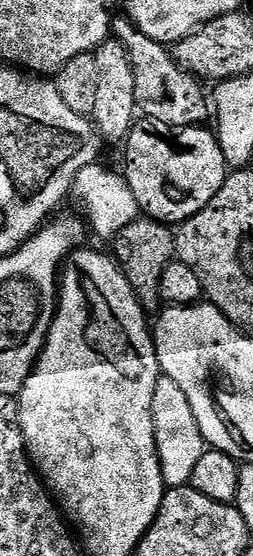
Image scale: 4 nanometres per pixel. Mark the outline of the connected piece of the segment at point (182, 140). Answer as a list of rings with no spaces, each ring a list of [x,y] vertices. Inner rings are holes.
[[[150,119],[151,121],[136,120],[131,126],[131,132],[125,138],[127,145],[127,169],[125,176],[129,187],[132,188],[140,206],[150,216],[164,223],[182,223],[188,221],[197,211],[205,208],[221,191],[229,172],[225,159],[225,151],[221,151],[221,143],[214,132],[211,133],[202,124],[170,125],[168,121]]]

